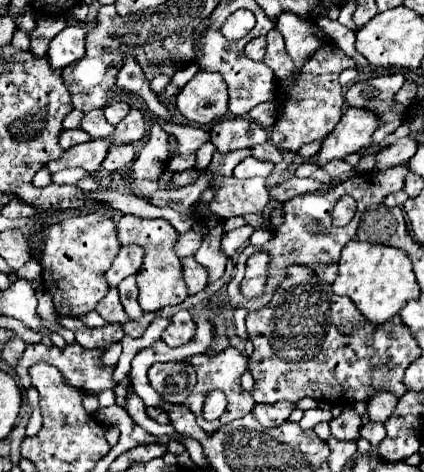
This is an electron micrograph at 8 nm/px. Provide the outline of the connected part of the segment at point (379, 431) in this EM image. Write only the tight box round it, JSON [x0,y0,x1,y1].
[362,422,386,446]

